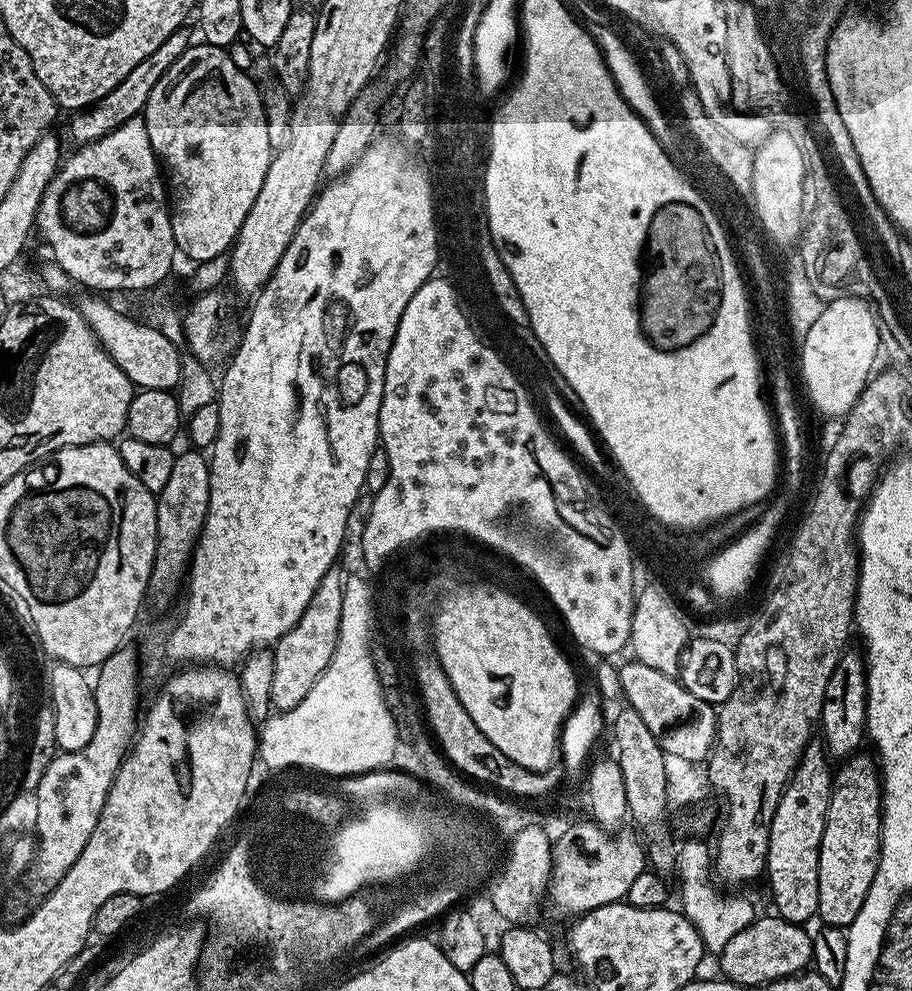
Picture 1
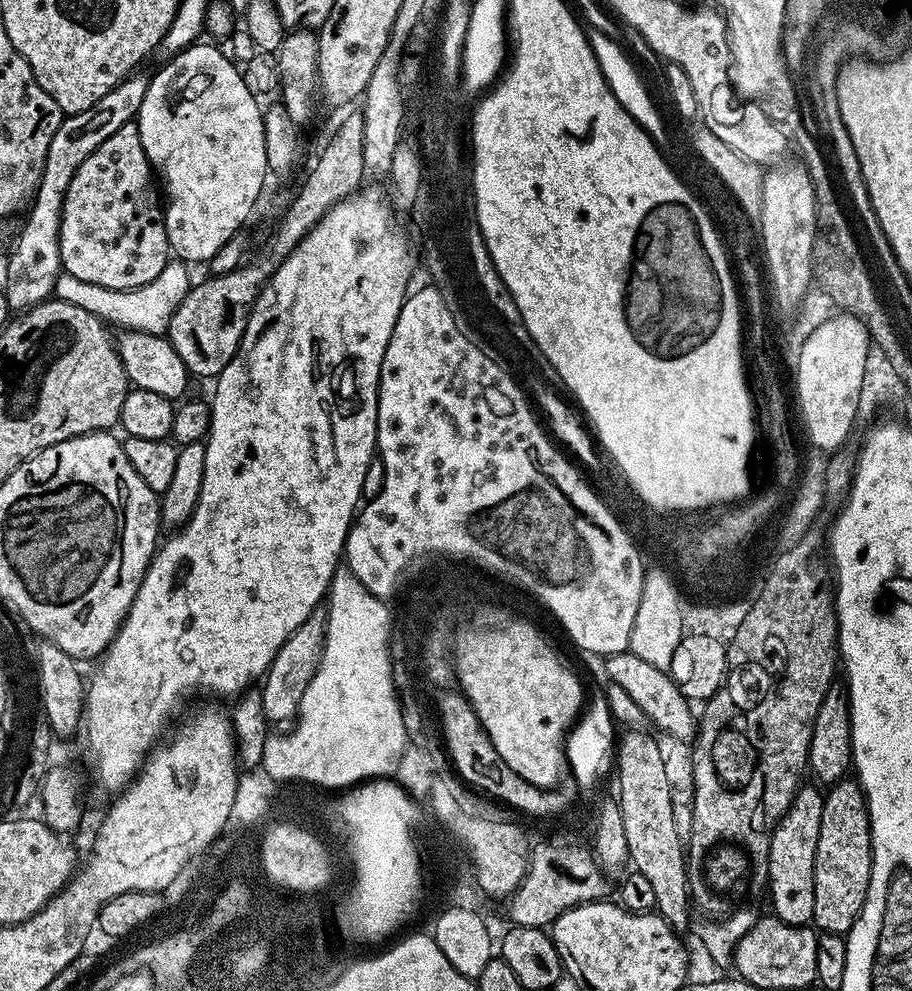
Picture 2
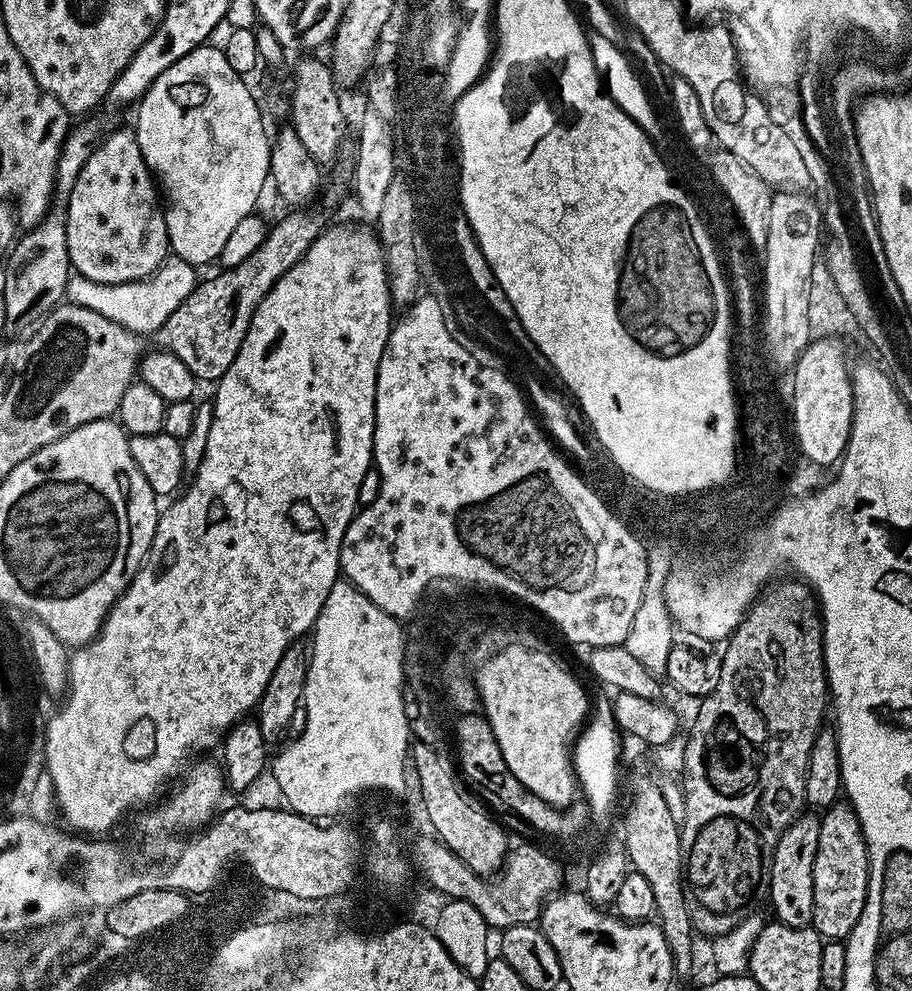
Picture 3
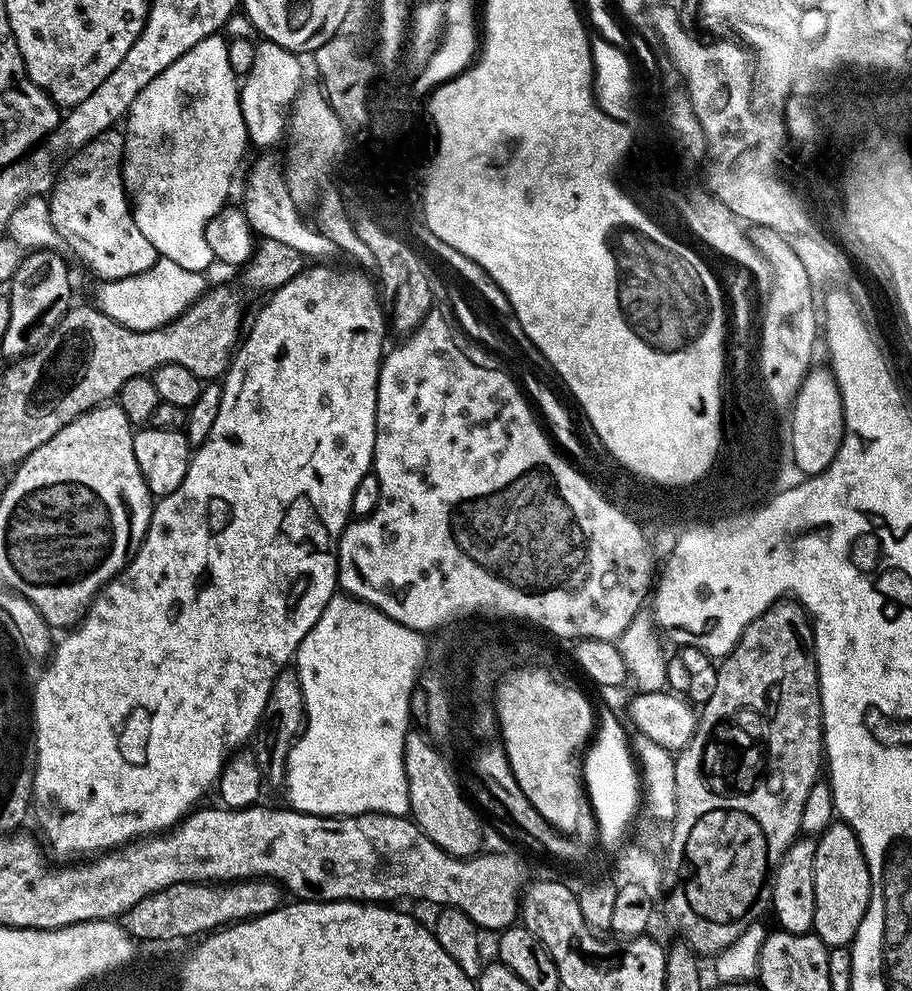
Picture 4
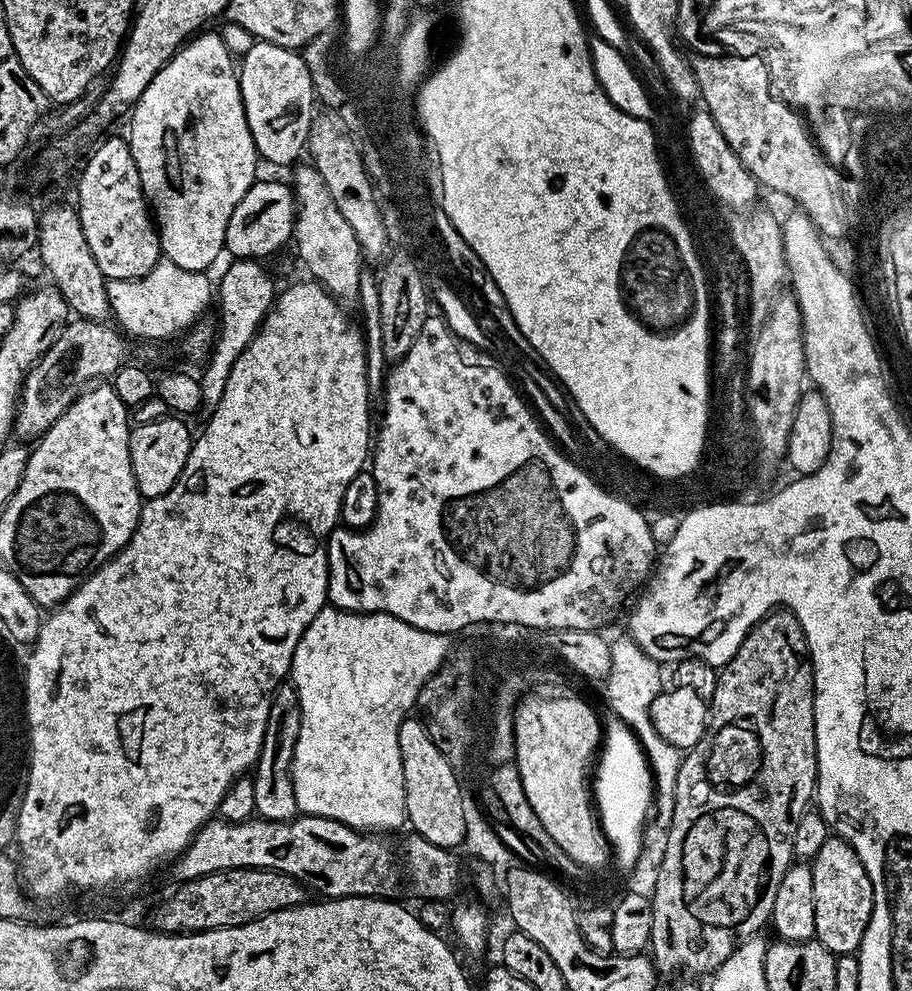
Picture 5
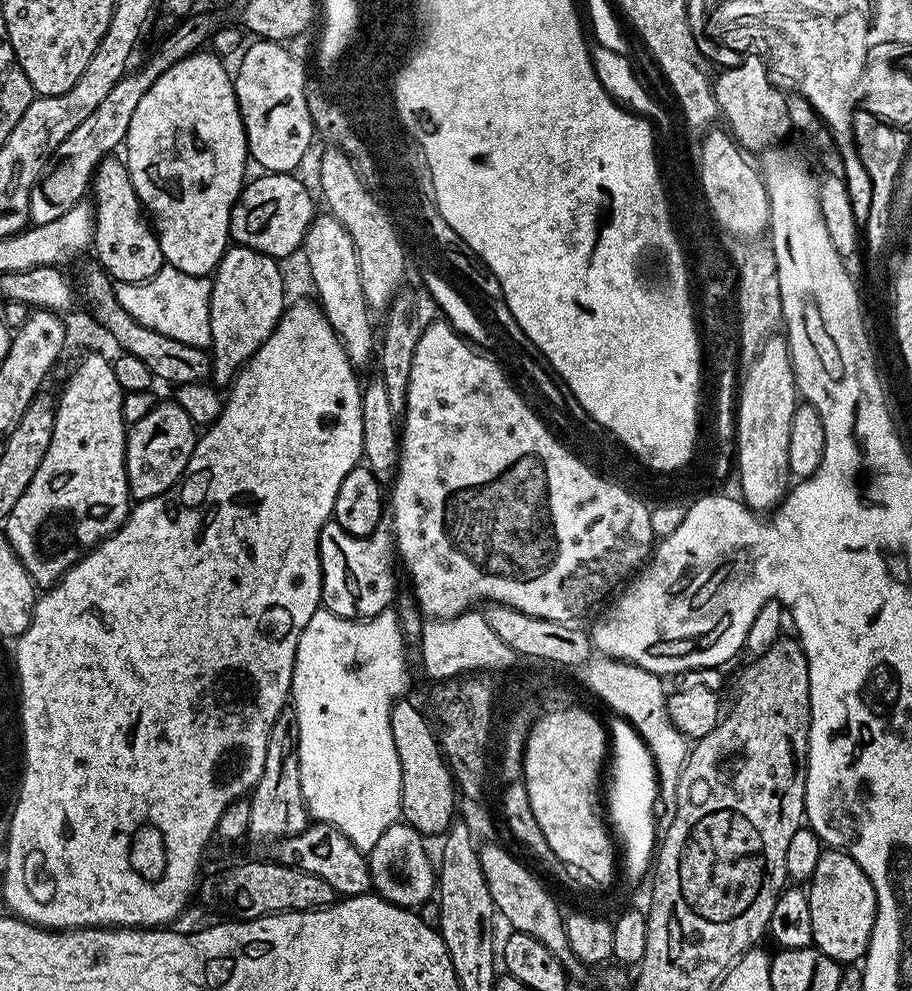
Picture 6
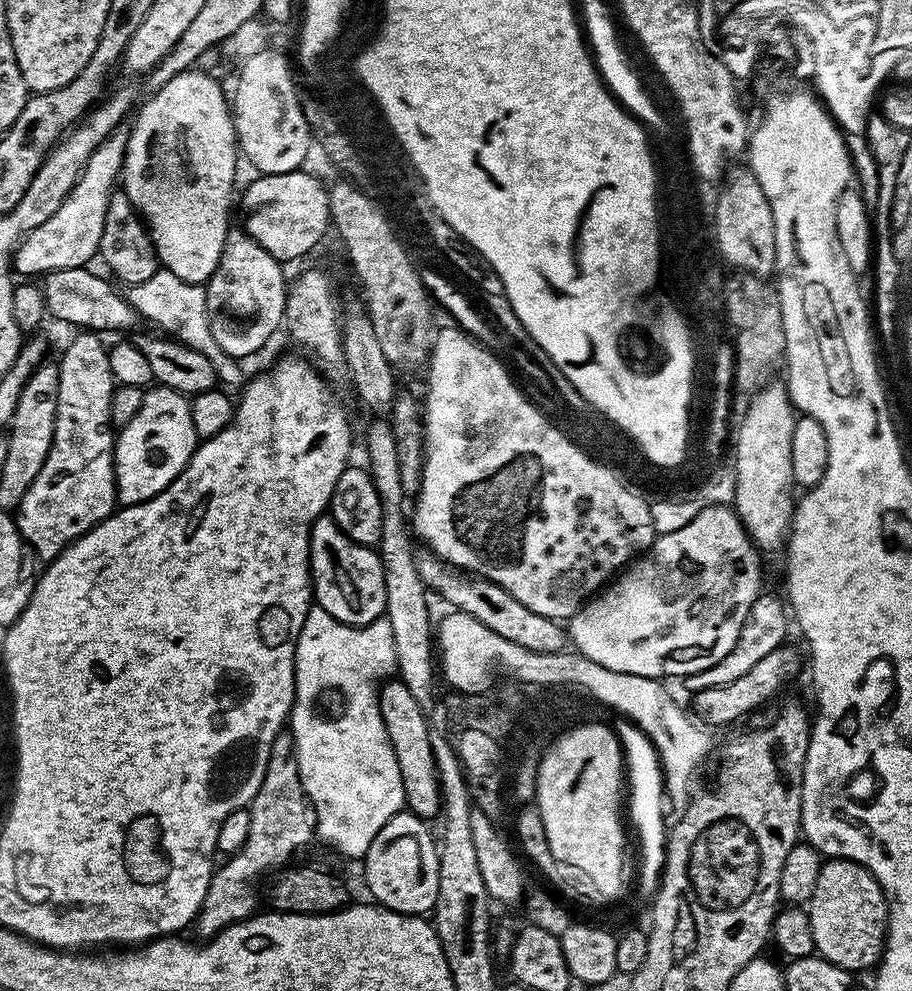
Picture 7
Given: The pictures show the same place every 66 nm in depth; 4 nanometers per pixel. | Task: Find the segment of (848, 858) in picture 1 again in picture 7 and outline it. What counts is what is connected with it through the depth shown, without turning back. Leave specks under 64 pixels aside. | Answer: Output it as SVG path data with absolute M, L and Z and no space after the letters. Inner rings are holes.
M825 859L806 911L814 930L816 952L825 960L849 974L857 974L863 968L872 970L879 965L888 931L888 903L879 882L868 873L868 869L853 860Z

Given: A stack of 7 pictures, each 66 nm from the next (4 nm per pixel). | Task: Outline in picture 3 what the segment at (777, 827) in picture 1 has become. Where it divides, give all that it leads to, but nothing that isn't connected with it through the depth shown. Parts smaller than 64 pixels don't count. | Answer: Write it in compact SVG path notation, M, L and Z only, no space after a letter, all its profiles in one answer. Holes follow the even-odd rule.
M801 814L778 838L772 859L770 878L770 905L776 911L775 919L786 926L807 928L814 910L814 854L818 854L820 816Z

